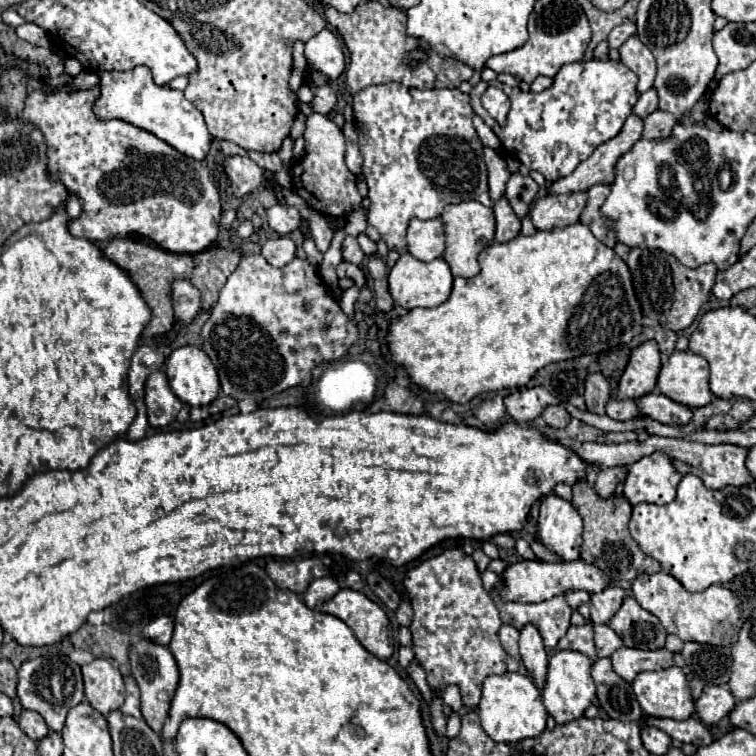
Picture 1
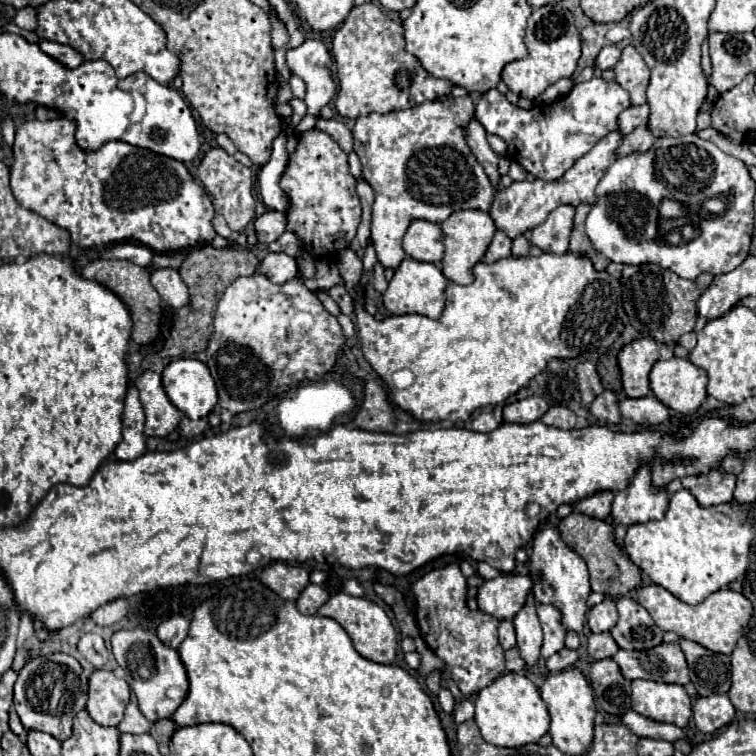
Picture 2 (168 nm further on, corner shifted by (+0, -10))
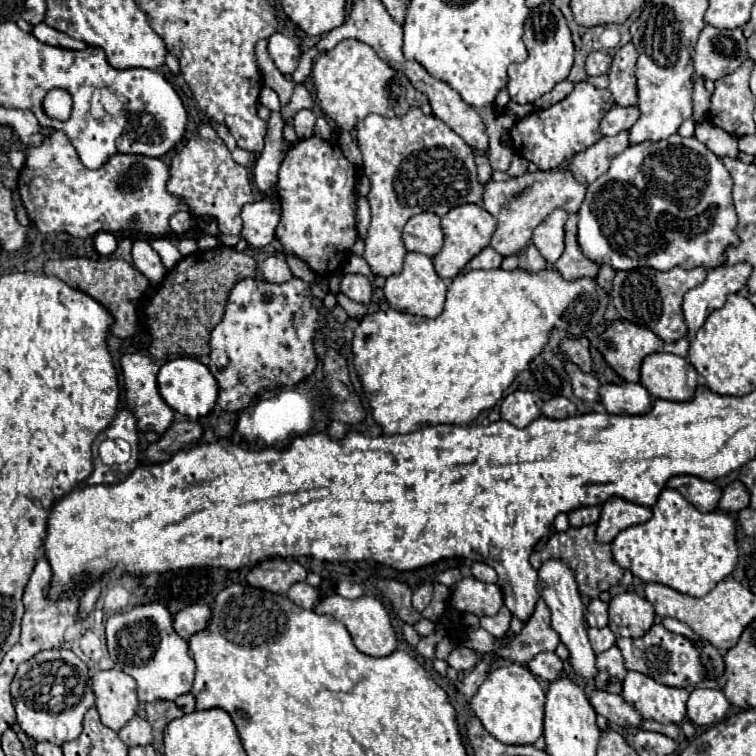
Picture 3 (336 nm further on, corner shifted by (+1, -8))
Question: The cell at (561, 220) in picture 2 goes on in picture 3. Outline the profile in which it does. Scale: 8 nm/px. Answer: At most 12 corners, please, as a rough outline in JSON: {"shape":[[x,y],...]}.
{"shape":[[553,210],[533,244],[553,264],[563,254],[565,210]]}

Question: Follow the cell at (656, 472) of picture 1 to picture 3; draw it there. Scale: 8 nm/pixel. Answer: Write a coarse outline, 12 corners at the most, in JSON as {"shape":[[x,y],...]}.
{"shape":[[613,496],[601,506],[595,540],[611,544],[643,524],[651,508]]}

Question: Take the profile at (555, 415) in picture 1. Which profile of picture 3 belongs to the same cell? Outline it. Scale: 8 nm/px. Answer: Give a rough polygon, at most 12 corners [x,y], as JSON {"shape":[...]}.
{"shape":[[563,396],[547,400],[541,408],[547,418],[569,418],[577,414],[571,400]]}

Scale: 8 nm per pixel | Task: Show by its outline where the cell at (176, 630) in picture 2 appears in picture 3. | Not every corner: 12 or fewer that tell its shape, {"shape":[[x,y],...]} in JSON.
{"shape":[[191,604],[175,614],[175,630],[189,638],[207,628],[211,606]]}

